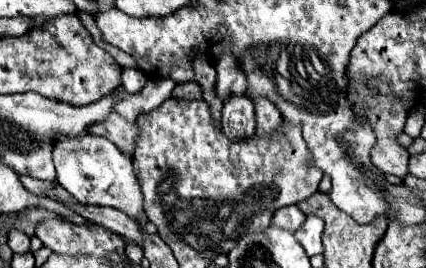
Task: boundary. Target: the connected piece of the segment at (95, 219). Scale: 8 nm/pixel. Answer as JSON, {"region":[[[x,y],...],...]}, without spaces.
{"region":[[[55,188],[51,194],[51,198],[55,200],[61,200],[65,202],[73,212],[81,214],[87,222],[93,222],[93,224],[99,224],[135,244],[139,244],[141,248],[145,246],[145,240],[143,240],[143,232],[137,224],[137,220],[129,218],[127,214],[123,212],[117,212],[115,208],[105,208],[105,206],[89,206],[89,204],[81,204],[77,200],[73,200],[73,196],[69,196],[69,192],[65,192],[63,188]]]}

